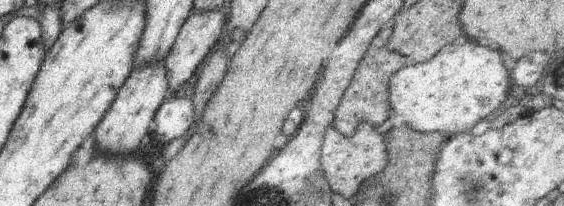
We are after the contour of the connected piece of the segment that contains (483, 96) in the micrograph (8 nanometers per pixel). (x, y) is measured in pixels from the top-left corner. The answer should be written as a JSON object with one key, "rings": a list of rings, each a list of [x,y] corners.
{"rings":[[[463,39],[461,41],[455,42],[453,44],[448,44],[444,46],[431,60],[425,61],[424,63],[413,63],[412,65],[404,66],[400,68],[395,74],[392,74],[389,87],[389,102],[392,108],[392,112],[395,115],[399,115],[403,124],[409,125],[420,133],[439,133],[446,137],[453,136],[453,134],[463,134],[470,133],[470,130],[477,124],[481,122],[484,118],[487,119],[489,114],[493,112],[501,111],[509,104],[508,92],[511,90],[512,78],[510,77],[509,71],[503,66],[503,60],[501,60],[501,54],[497,50],[491,50],[491,48],[485,48],[485,46],[479,46],[475,44],[473,40]]]}

